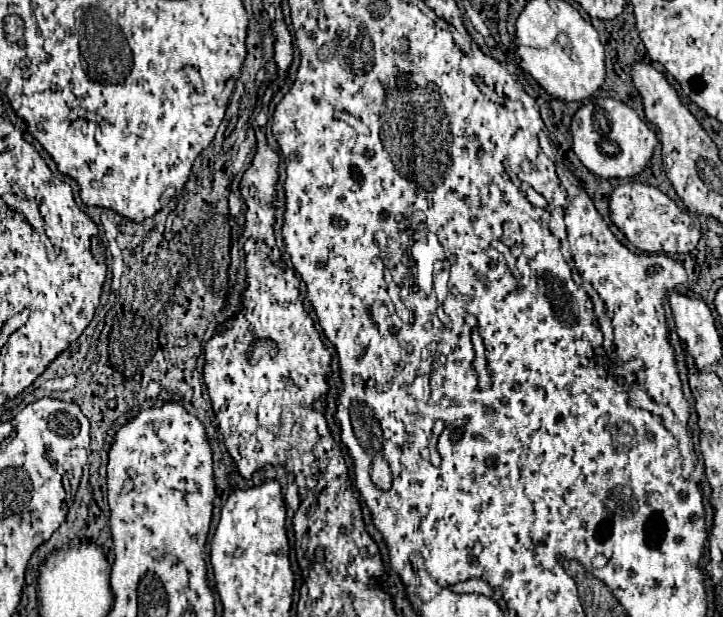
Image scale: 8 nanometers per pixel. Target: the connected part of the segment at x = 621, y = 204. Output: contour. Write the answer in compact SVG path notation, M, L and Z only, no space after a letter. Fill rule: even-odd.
M624 182L618 184L610 194L610 218L624 232L630 244L638 250L656 254L656 252L692 252L700 240L700 220L696 214L690 214L676 206L672 198L660 192L654 186L642 182Z

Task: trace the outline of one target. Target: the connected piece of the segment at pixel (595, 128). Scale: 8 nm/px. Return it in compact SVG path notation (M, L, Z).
M588 98L572 116L572 148L580 162L600 178L630 178L644 170L656 146L656 134L638 114L614 98Z

